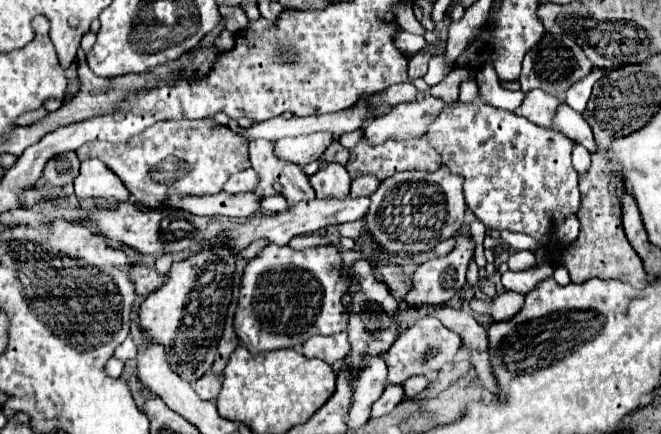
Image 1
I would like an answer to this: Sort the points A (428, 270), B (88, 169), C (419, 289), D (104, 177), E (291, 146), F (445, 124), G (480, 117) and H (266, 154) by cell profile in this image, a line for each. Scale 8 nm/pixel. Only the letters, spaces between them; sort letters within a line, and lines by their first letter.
A C
B D
E
F G
H

